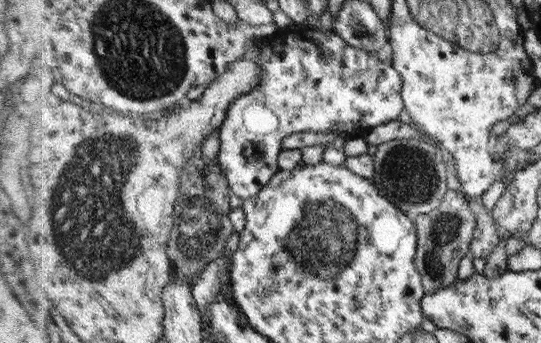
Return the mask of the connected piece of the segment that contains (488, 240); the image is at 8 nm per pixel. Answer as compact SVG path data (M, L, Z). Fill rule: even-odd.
M480 198L473 206L476 216L476 227L474 229L473 240L470 244L469 254L473 257L484 257L488 255L502 242L498 237L492 212L487 210Z

